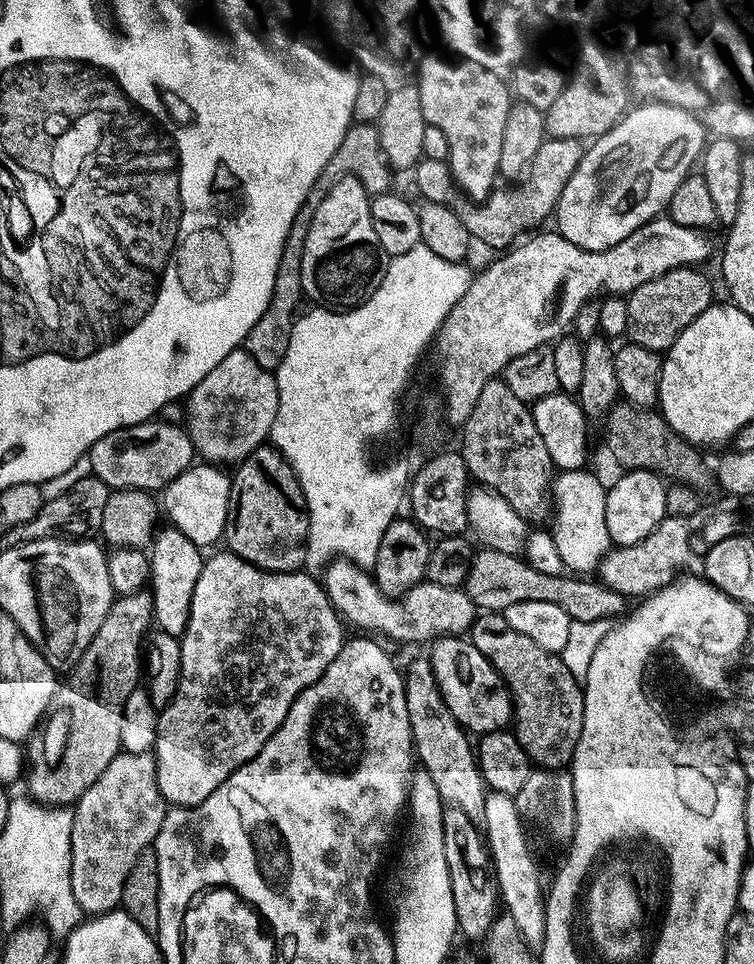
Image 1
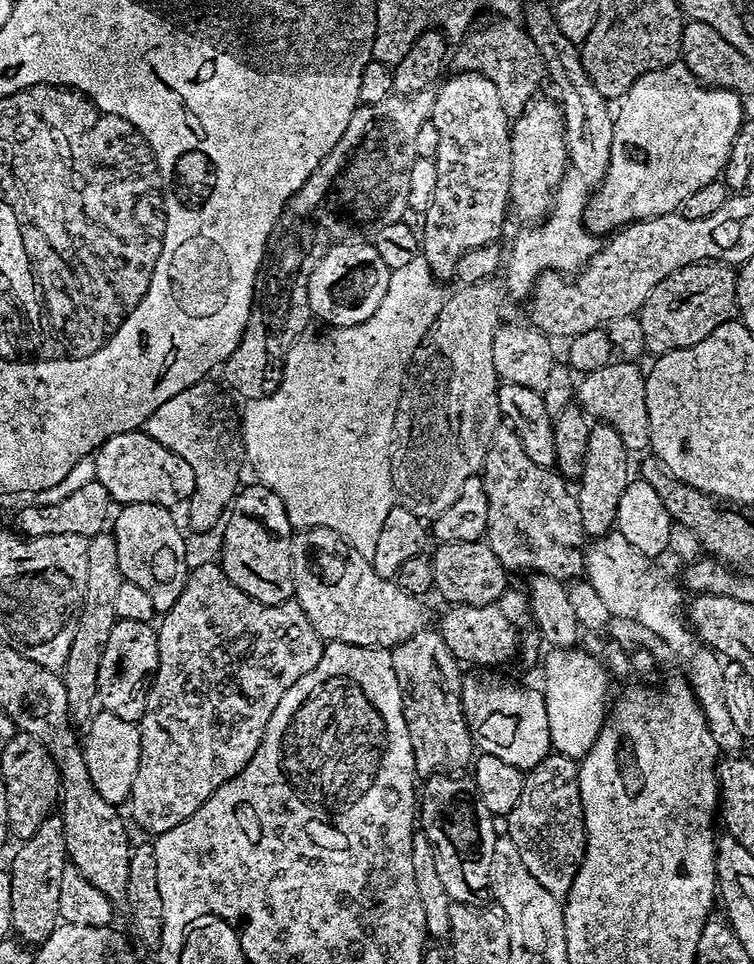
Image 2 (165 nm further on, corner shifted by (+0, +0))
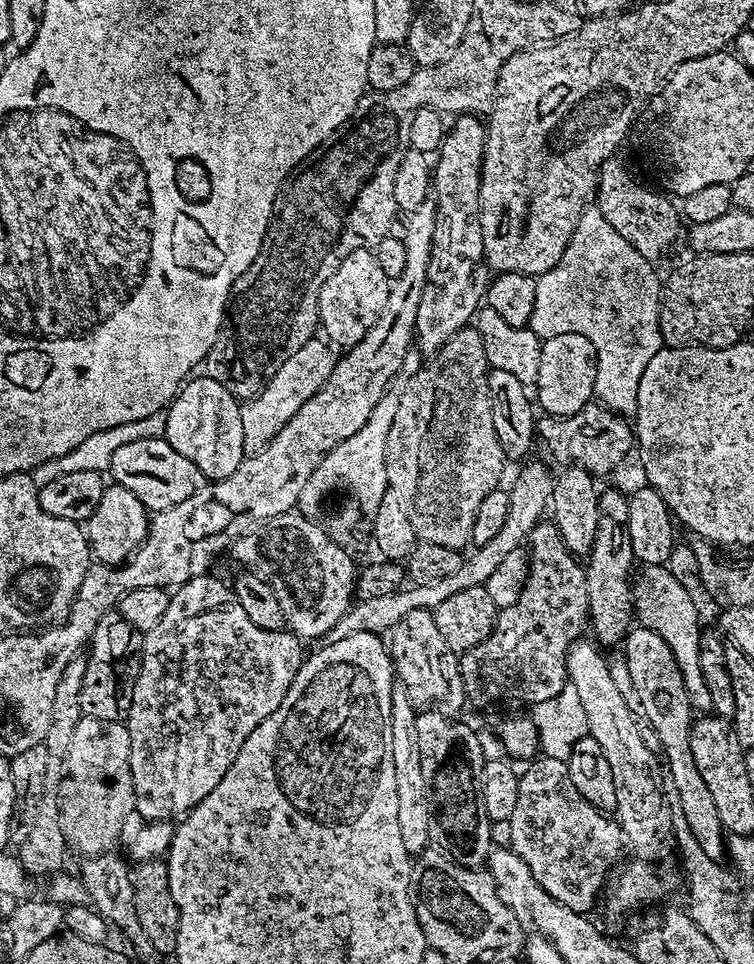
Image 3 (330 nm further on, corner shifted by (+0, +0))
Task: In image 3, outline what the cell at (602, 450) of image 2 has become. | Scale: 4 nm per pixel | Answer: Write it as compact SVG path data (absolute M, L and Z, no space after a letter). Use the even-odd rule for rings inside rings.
M608 488L605 492L603 489L598 497L598 528L594 530L594 546L588 552L584 564L588 624L597 645L619 645L634 624L633 581L630 579L634 557L628 533L628 496L616 488Z

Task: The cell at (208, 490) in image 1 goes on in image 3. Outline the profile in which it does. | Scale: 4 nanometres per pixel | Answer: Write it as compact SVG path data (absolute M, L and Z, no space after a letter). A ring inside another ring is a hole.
M197 375L181 387L168 405L163 439L178 450L182 458L188 458L209 481L230 478L246 455L240 410L236 397L226 390L226 386L222 386L222 382Z

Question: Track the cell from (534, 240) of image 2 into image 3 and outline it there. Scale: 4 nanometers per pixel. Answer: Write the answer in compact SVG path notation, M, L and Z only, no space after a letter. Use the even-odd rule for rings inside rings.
M588 210L577 219L572 236L560 255L560 260L548 272L543 272L534 284L533 310L527 327L541 341L560 334L582 334L596 351L597 374L594 375L595 399L610 411L625 418L636 411L638 382L646 362L662 347L660 339L661 277L656 277L653 261L642 258L626 238L615 233L600 212Z

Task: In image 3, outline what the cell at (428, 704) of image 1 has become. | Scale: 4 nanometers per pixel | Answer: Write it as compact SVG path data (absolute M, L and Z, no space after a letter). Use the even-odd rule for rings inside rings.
M411 610L390 631L386 640L388 655L392 657L395 679L410 694L410 702L418 710L435 710L445 714L456 714L466 704L460 656L442 639L438 622L434 622L431 611Z

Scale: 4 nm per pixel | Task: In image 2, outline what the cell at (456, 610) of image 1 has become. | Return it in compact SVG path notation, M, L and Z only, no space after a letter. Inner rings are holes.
M308 528L306 534L309 542L312 543L313 554L320 557L316 560L316 576L310 577L305 582L304 588L310 595L316 596L314 623L329 641L341 640L347 644L358 644L367 648L391 650L397 644L406 642L406 638L414 638L414 634L425 631L429 627L428 608L420 601L423 599L416 592L408 592L407 589L401 588L395 579L379 576L372 568L371 559L365 553L363 556L356 549L359 547L352 546L348 552L349 545L345 537L329 528Z

